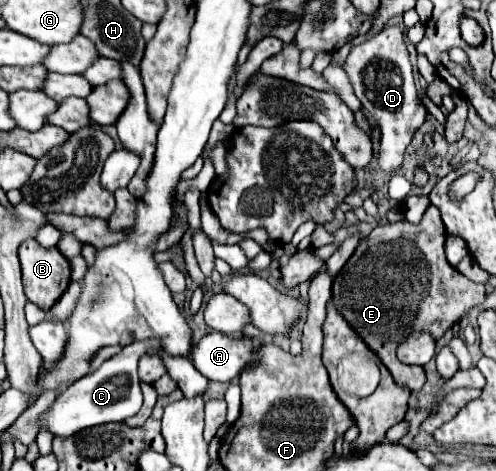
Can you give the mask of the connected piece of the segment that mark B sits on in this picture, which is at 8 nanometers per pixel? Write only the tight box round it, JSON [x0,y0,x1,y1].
[20,240,70,310]

